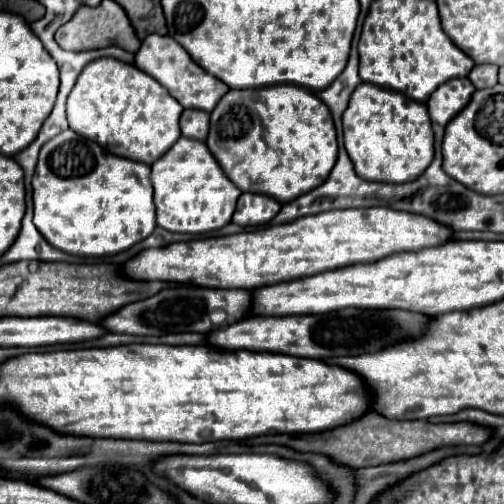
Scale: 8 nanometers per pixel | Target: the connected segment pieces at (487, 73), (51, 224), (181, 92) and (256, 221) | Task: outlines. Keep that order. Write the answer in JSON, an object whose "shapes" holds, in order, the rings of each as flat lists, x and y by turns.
{"shapes":[[[476,65,468,79,472,81,472,85,476,89,484,89,484,87,492,87,498,83,498,67,496,65]],[[70,129,40,149,32,199,36,229,52,247,70,255,116,255,146,239,156,227,150,167,116,157]],[[156,33,148,35,142,41,142,47,138,49,138,53,134,57,134,65,138,69,142,69,144,73,152,75,160,85,164,85,184,109,192,108,200,109,200,111,212,111,216,107,216,103,228,91,228,87,220,79,216,79,214,75,204,71,200,65,196,65,192,61,192,57,168,35,166,37,156,35]],[[242,193,238,199,238,207,234,211,232,223,242,225,242,227,254,227,254,225,264,225,268,223,278,211,280,203,268,195,258,195,258,193]]]}

